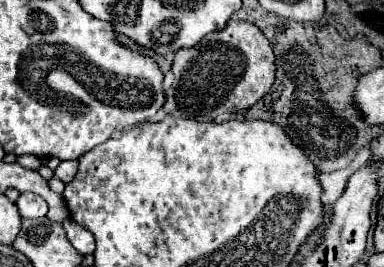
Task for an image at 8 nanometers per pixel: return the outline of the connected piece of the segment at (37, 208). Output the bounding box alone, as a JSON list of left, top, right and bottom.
[16,193,48,219]

